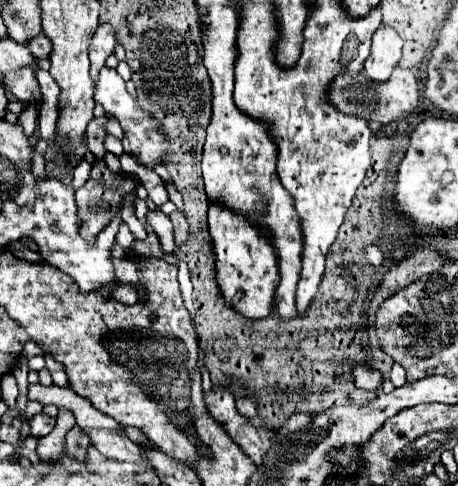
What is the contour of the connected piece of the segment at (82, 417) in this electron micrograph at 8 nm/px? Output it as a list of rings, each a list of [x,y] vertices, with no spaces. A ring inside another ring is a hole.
[[[32,384],[30,386],[30,400],[42,402],[46,404],[56,404],[58,408],[68,408],[74,412],[76,416],[76,424],[90,436],[90,442],[106,456],[106,458],[114,458],[120,462],[142,462],[142,448],[138,444],[134,444],[122,430],[122,426],[118,422],[114,422],[114,418],[102,414],[100,410],[96,410],[88,398],[82,398],[80,394],[76,394],[72,388],[58,388],[58,386],[42,386],[42,384]]]

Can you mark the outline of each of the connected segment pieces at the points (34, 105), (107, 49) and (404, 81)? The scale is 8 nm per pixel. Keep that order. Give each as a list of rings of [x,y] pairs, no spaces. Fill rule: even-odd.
[[[30,102],[26,106],[26,110],[18,116],[18,124],[26,130],[26,136],[32,136],[32,132],[36,130],[36,118],[38,118],[38,102]]]
[[[100,24],[92,44],[90,44],[90,76],[96,82],[98,80],[98,72],[104,68],[106,58],[114,52],[116,46],[116,38],[114,38],[114,28],[110,24]]]
[[[396,66],[394,74],[390,76],[390,82],[386,82],[386,86],[380,86],[380,88],[372,86],[372,82],[366,86],[366,76],[364,74],[344,72],[334,80],[330,100],[334,104],[338,104],[342,112],[360,114],[362,118],[368,118],[370,122],[374,122],[374,120],[380,122],[380,118],[404,118],[404,116],[412,114],[418,108],[420,88],[418,88],[418,80],[416,80],[414,72],[404,70],[400,66]]]

